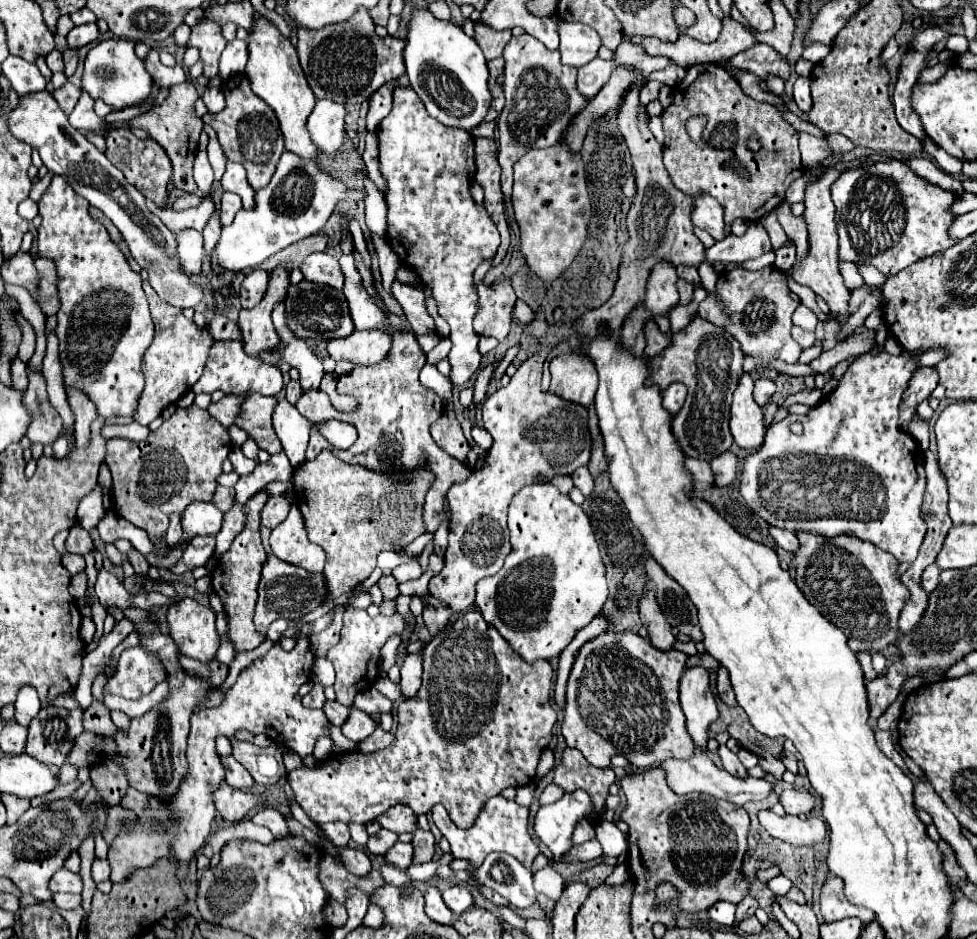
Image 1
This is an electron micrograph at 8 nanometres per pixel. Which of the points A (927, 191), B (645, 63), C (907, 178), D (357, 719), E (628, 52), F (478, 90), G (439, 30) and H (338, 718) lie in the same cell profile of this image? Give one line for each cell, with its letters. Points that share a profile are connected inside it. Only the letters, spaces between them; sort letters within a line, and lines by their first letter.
A C
B E
D
F G
H

